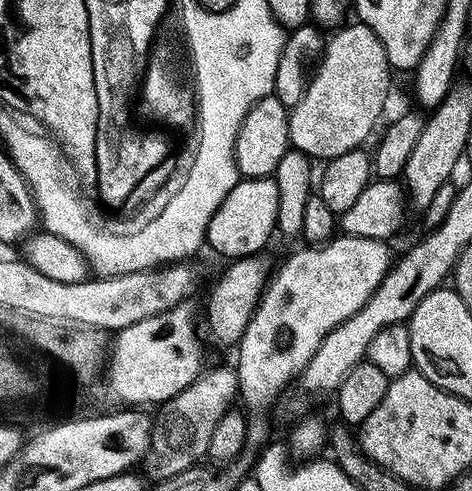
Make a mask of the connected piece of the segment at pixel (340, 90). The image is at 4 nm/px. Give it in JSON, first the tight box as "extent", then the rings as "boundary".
{"extent":[289,24,392,162],"boundary":[[[350,24],[329,37],[316,76],[307,81],[301,101],[289,113],[289,143],[322,162],[361,147],[375,128],[388,98],[392,67],[381,40],[365,24]]]}

